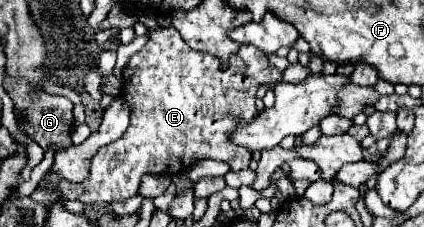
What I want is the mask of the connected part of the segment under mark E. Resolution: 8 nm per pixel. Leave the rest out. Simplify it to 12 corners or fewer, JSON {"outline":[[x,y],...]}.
{"outline":[[158,27],[122,67],[130,125],[64,199],[134,197],[200,159],[246,169],[228,133],[282,71]]}

